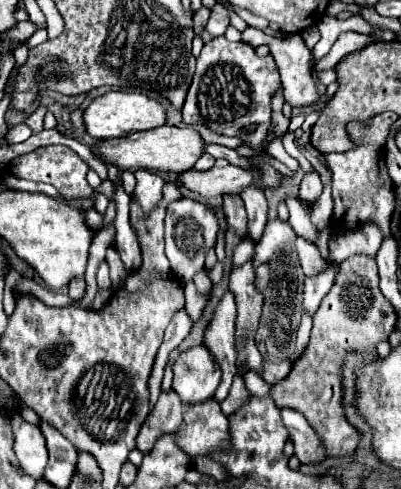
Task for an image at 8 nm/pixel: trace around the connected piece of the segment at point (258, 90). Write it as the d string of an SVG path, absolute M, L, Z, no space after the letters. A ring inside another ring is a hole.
M214 37L198 57L182 117L186 125L202 123L214 133L242 139L242 143L260 153L272 125L272 97L280 89L282 81L272 55L258 57L254 49L242 41L230 43L226 37Z

